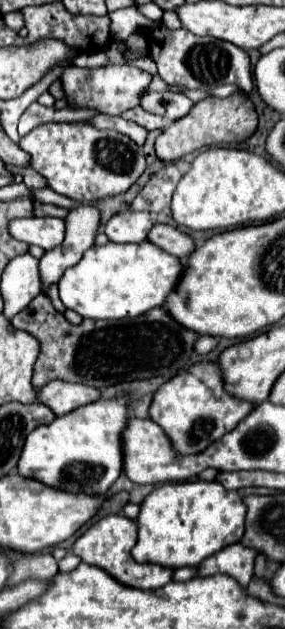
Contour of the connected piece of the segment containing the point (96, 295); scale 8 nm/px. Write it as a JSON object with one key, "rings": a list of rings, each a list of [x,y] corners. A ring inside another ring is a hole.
{"rings":[[[150,241],[142,243],[106,243],[106,245],[92,245],[84,257],[70,269],[64,271],[60,279],[60,299],[66,309],[76,311],[84,319],[124,319],[124,317],[138,317],[148,309],[160,307],[168,293],[176,287],[182,275],[182,263],[178,257],[158,249]]]}

